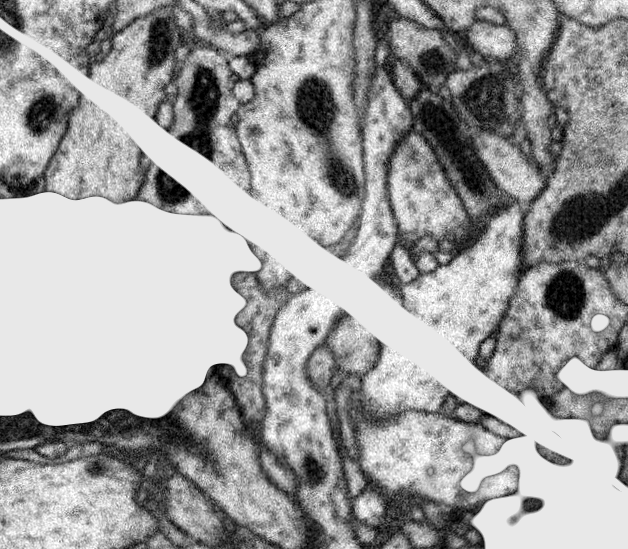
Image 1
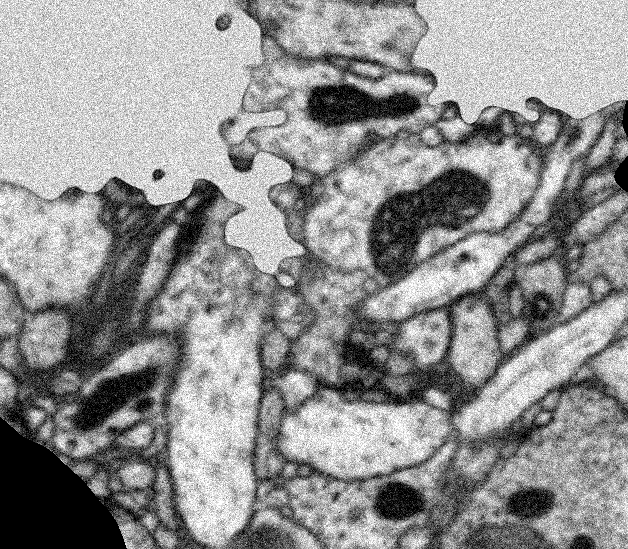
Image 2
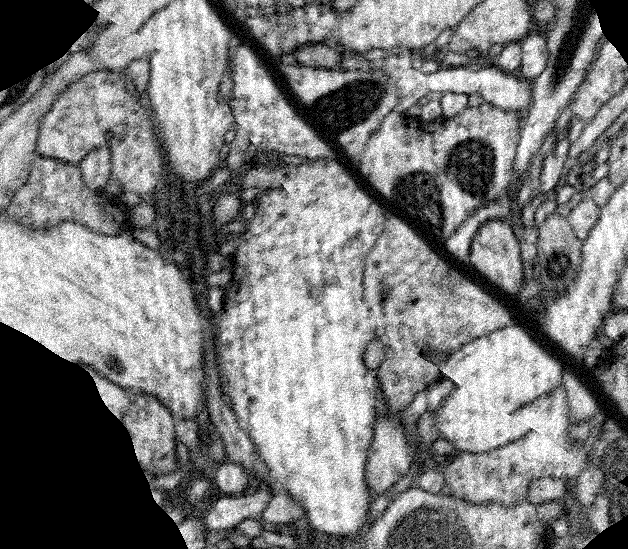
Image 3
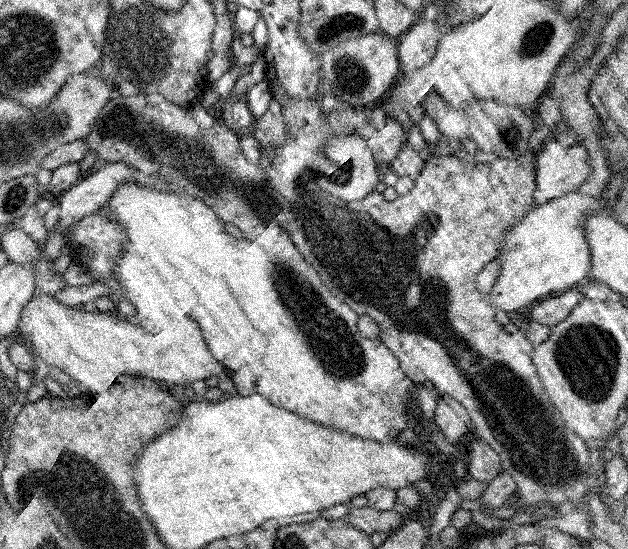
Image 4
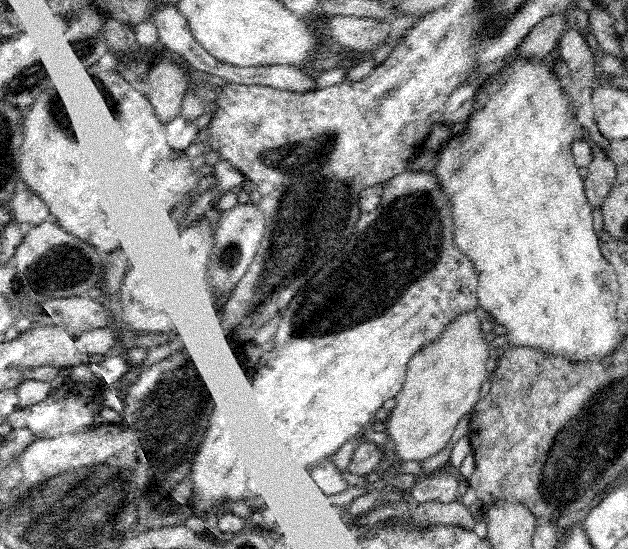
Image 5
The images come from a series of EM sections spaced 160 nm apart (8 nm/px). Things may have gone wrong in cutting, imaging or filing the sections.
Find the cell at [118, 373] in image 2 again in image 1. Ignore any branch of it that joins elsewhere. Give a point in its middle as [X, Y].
[296, 425]

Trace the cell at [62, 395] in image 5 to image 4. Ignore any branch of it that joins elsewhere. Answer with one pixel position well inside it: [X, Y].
[222, 60]

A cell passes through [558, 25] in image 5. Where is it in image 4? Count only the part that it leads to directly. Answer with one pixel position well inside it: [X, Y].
[484, 465]

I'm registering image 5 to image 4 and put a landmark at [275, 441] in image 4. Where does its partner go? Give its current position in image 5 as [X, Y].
[519, 267]

